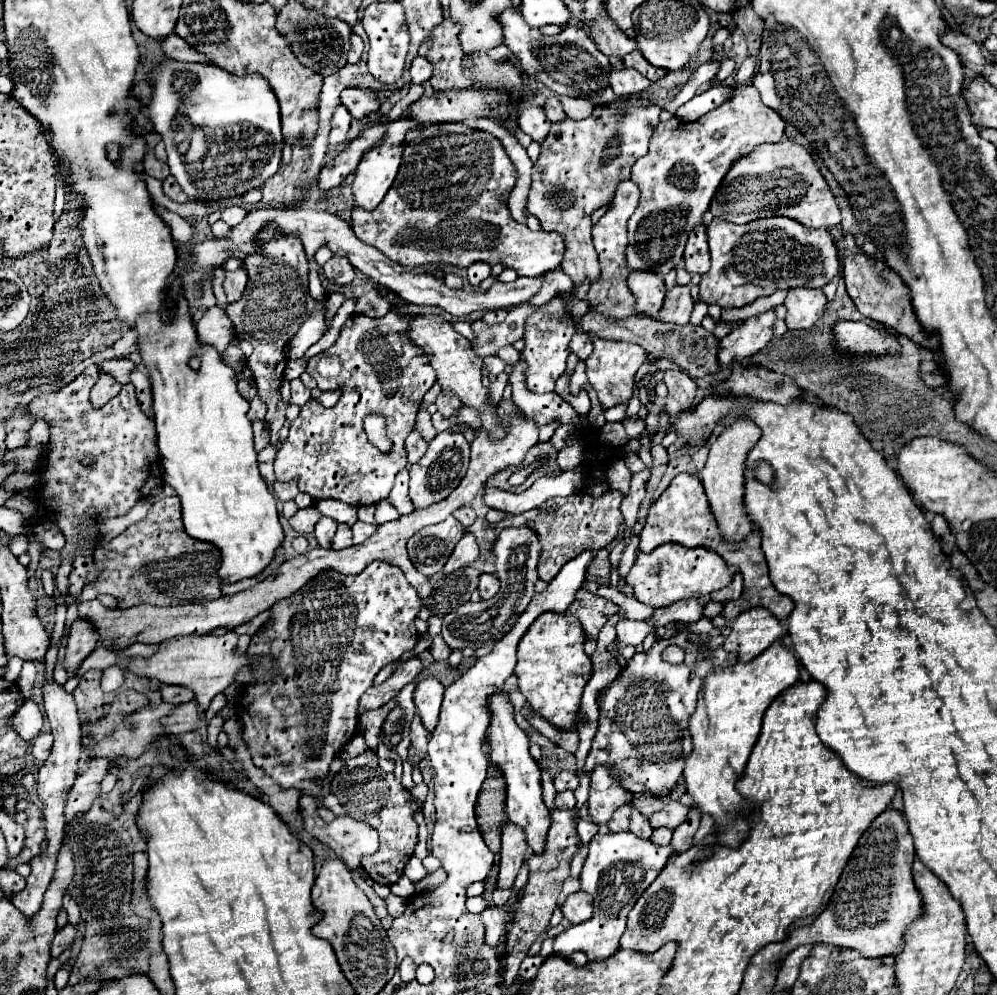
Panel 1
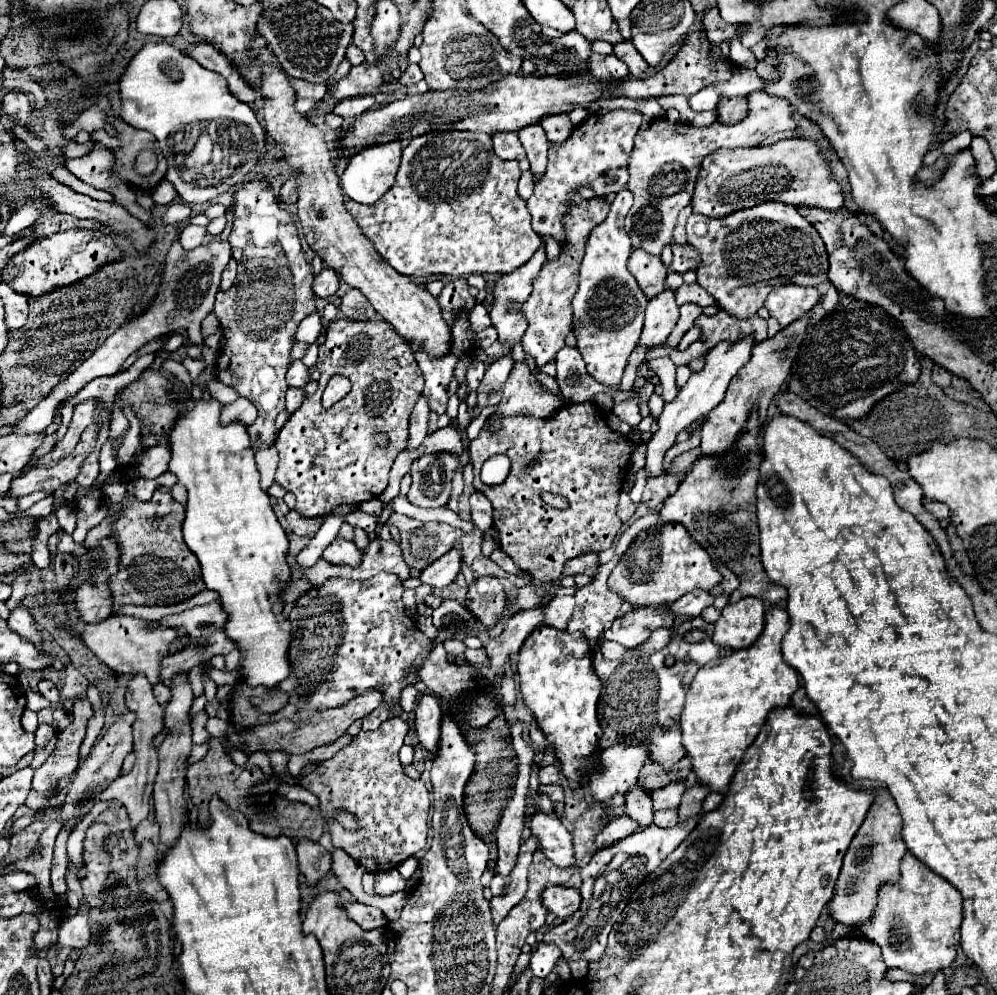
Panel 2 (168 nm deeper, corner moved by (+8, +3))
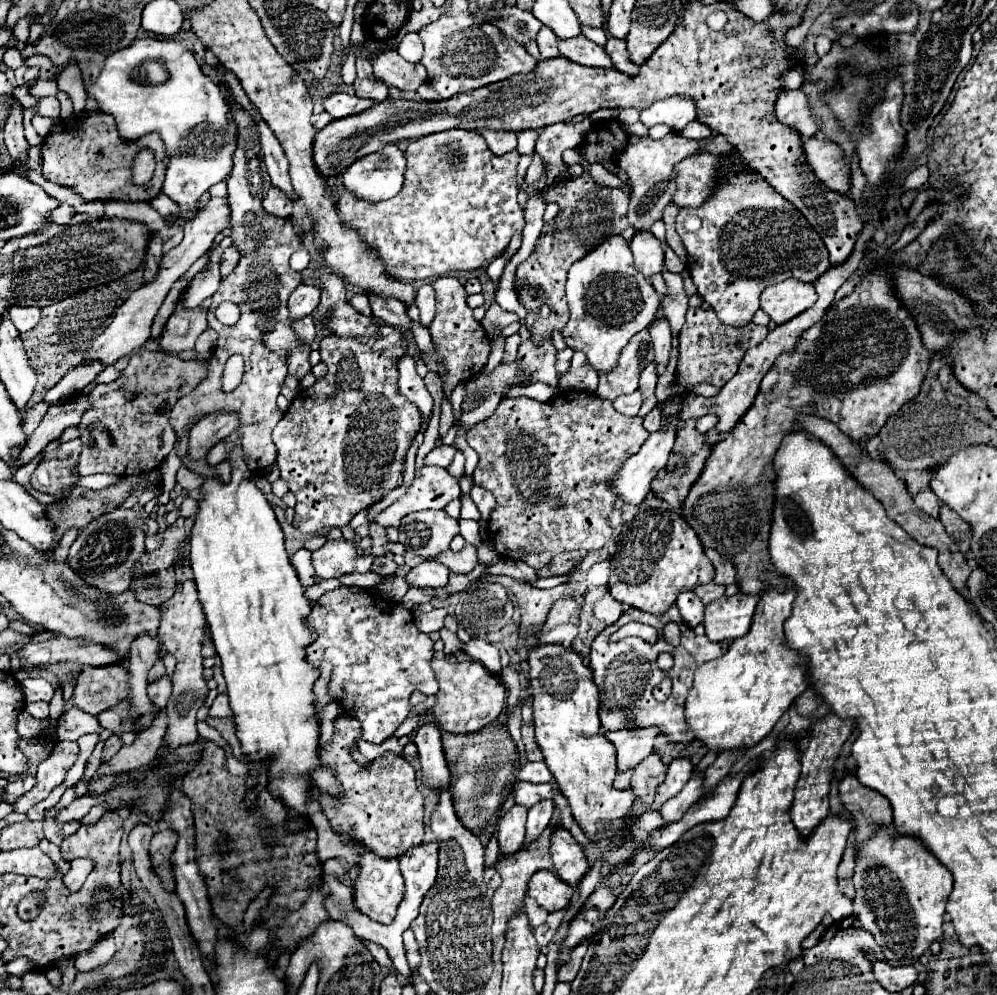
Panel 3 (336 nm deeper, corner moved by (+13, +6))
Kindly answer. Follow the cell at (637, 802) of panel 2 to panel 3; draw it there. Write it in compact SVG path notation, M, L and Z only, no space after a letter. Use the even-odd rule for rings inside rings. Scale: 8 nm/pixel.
M651 753L649 757L645 757L633 769L633 777L631 777L633 795L637 799L641 799L645 805L651 805L653 797L655 797L655 789L663 781L665 771L667 771L667 767L661 763L657 753Z

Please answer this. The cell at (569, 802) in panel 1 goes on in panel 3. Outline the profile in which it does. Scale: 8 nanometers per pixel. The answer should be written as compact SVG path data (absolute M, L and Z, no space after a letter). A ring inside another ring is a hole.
M517 783L515 785L515 803L523 805L523 807L533 807L537 801L543 801L545 797L549 799L557 799L559 795L559 787L555 783Z

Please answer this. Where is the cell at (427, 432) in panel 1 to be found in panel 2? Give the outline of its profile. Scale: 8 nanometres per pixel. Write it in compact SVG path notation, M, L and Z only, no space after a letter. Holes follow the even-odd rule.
M454 426L448 428L440 428L432 434L426 436L426 440L420 444L420 448L414 450L416 458L424 456L424 454L436 454L436 452L448 452L448 454L462 454L462 436Z

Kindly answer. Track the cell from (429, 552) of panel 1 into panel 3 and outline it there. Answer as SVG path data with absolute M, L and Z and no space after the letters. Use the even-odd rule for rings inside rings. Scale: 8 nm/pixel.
M417 511L401 519L399 543L423 559L435 559L449 549L457 533L457 519L451 519L445 511Z

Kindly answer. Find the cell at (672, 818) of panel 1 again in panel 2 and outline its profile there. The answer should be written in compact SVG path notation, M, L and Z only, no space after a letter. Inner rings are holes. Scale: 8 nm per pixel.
M674 780L668 786L654 790L652 792L652 802L654 802L654 810L666 810L666 808L674 808L680 804L682 794L686 792L686 784L684 780Z

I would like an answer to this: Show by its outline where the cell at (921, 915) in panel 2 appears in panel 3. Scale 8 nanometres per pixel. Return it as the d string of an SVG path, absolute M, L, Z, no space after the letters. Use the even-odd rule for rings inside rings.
M879 831L861 845L855 861L853 883L857 895L853 899L853 915L861 921L861 927L875 937L885 957L889 957L889 953L913 953L911 957L921 957L933 941L943 941L943 915L945 903L953 891L953 877L921 841L903 835L889 837L887 831Z

